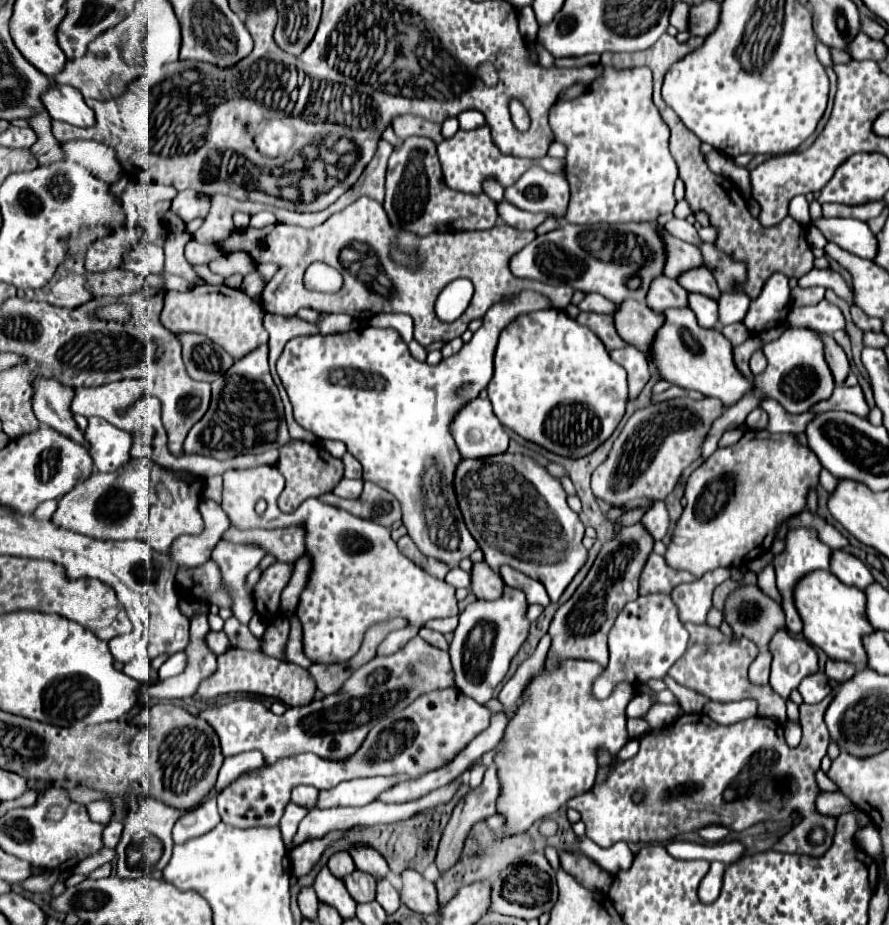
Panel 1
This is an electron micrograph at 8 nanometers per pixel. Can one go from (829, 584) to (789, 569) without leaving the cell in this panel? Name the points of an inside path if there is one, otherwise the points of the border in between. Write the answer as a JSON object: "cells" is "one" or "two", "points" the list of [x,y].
{"cells":"two","points":[[800,616],[794,598],[795,589],[798,588],[798,584],[809,573],[818,571],[830,572]]}

